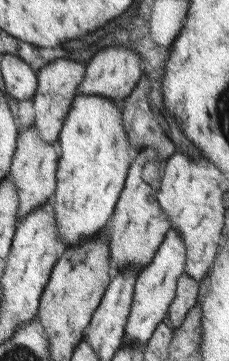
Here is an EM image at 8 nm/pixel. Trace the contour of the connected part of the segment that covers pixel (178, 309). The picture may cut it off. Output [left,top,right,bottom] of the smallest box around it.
[166,274,201,327]

